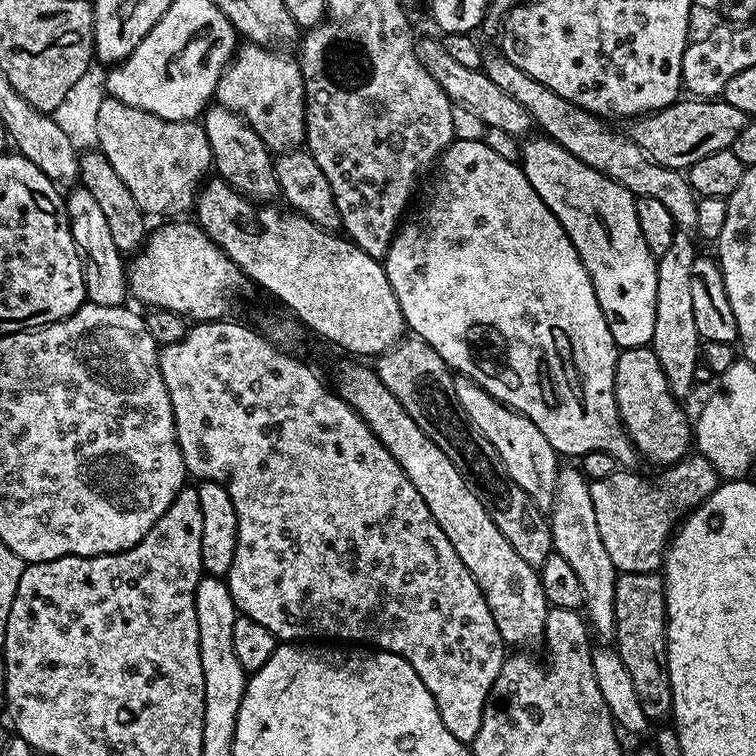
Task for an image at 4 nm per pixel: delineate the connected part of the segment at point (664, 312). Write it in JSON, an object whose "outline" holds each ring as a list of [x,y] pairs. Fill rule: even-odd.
{"outline":[[[678,230],[666,254],[657,259],[656,317],[650,345],[652,353],[658,358],[658,366],[662,366],[662,374],[666,374],[666,382],[673,396],[677,398],[684,398],[694,390],[694,368],[702,360],[702,341],[698,326],[694,326],[694,305],[690,291],[690,274],[694,271],[698,249],[697,241],[692,241],[688,236],[691,235],[687,231]]]}

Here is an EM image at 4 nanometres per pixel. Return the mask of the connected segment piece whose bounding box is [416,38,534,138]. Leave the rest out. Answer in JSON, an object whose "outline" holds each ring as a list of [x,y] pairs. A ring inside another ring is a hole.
{"outline":[[[416,40],[416,57],[426,66],[426,70],[442,86],[442,90],[452,99],[457,108],[472,111],[477,118],[482,118],[485,129],[497,128],[506,130],[506,134],[524,138],[533,131],[532,115],[522,106],[522,102],[514,102],[506,90],[501,90],[495,82],[490,82],[487,71],[480,68],[461,66],[450,54],[446,54],[443,43],[437,40]],[[528,132],[528,133],[527,133]]]}

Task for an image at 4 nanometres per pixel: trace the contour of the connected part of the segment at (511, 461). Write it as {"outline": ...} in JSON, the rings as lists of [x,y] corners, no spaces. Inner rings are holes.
{"outline":[[[457,375],[454,379],[454,394],[466,418],[470,418],[470,422],[478,426],[486,442],[490,442],[490,446],[498,450],[498,458],[502,458],[506,474],[510,474],[512,481],[526,490],[526,494],[541,510],[551,509],[556,500],[556,483],[562,464],[554,446],[546,442],[546,434],[542,434],[542,430],[538,430],[538,426],[534,426],[534,422],[530,422],[530,418],[526,418],[521,412],[499,404],[470,378]]]}

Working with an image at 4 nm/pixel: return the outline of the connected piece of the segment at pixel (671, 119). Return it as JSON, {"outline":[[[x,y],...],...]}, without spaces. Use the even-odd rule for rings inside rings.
{"outline":[[[723,98],[684,99],[677,99],[675,104],[631,121],[631,140],[642,146],[642,150],[646,150],[646,154],[664,168],[687,170],[694,162],[698,162],[698,158],[729,151],[734,138],[738,138],[750,119]]]}

